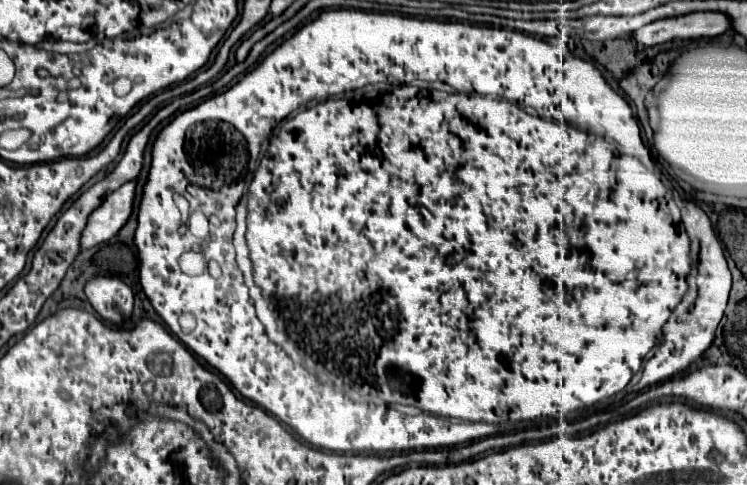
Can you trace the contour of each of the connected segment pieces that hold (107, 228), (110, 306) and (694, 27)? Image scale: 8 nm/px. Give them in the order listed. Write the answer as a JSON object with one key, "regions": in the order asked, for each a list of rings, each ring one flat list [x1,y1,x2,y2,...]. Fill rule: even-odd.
{"regions":[[[130,180,122,184,118,190,114,190,104,200,100,210,96,210,90,216,90,222,82,232,82,248,92,248,96,244,108,242,128,222,134,206,134,196,136,180]],[[100,276,92,278,84,286,86,298,92,304,92,308,108,322,124,322,132,314,134,306,134,294,130,286,126,286,122,280,112,276]],[[694,12,688,16,676,16,666,20,656,20,630,34,630,40,642,48,658,46,670,40,698,40,712,38,730,28,724,14,718,12]]]}

